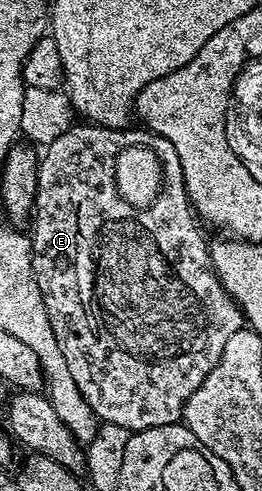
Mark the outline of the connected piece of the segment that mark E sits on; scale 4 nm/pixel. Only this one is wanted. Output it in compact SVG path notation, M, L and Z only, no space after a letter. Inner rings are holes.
M77 122L66 132L59 134L55 142L44 145L37 162L37 197L33 203L31 239L35 282L43 294L43 306L47 310L55 342L59 342L59 350L63 350L63 362L67 362L71 378L75 378L79 394L83 394L98 421L105 423L106 420L117 428L126 428L126 433L132 434L155 426L176 424L182 419L185 404L191 394L195 394L195 390L203 386L203 378L207 378L207 374L215 370L219 358L223 358L223 346L227 346L231 334L242 328L243 317L237 303L225 293L225 287L221 285L217 273L213 270L209 248L197 226L198 217L189 203L183 166L179 162L179 154L175 154L175 146L171 146L167 138L155 136L148 130L129 131L103 128L92 122Z

